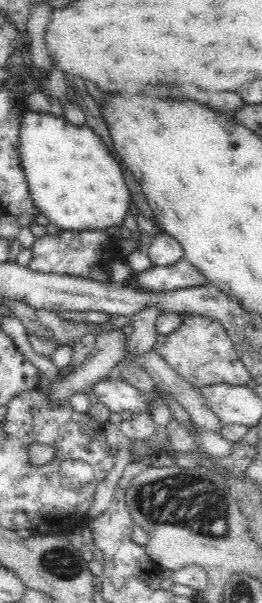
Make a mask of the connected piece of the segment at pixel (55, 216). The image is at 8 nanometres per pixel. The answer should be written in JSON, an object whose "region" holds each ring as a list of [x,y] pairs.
{"region":[[[27,111],[20,124],[19,154],[33,204],[63,231],[124,227],[127,213],[134,211],[120,163],[91,127],[77,127],[63,116]]]}

